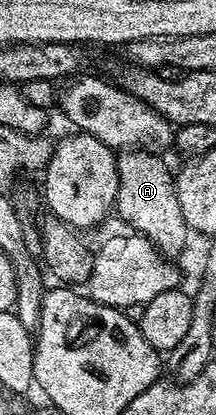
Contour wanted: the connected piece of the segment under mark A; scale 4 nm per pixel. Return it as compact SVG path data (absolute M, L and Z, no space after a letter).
M126 148L117 155L118 201L116 214L127 222L131 231L145 236L152 245L170 250L186 246L188 227L178 199L175 175L166 167L165 157L145 148Z

